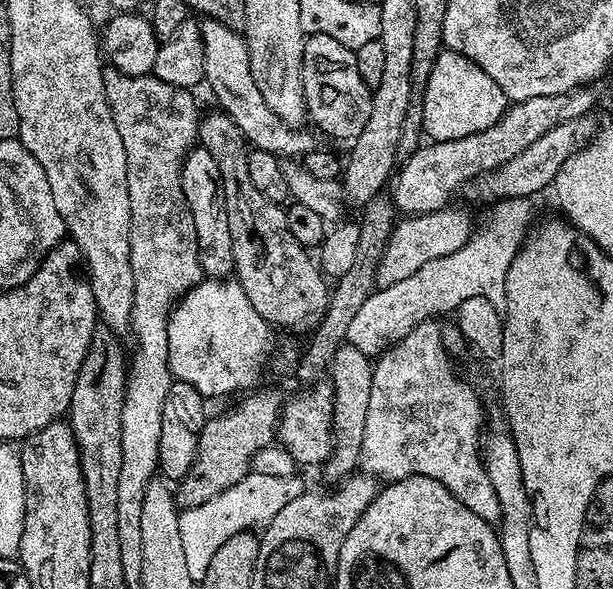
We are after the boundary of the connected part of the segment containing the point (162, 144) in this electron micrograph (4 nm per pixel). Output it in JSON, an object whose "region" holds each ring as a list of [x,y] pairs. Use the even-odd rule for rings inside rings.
{"region":[[[115,69],[104,72],[104,88],[106,89],[106,101],[112,110],[114,125],[118,125],[118,137],[122,137],[122,149],[126,149],[126,185],[130,189],[130,269],[134,275],[134,307],[132,309],[131,334],[136,334],[136,352],[130,355],[130,366],[126,371],[124,385],[124,404],[122,405],[122,469],[118,473],[118,539],[124,539],[124,555],[136,555],[136,511],[142,511],[142,497],[146,491],[146,485],[158,471],[158,437],[162,437],[162,405],[166,401],[166,393],[170,393],[174,382],[168,369],[168,312],[173,310],[174,304],[191,289],[198,286],[205,278],[202,265],[198,261],[198,237],[194,217],[190,213],[190,205],[184,196],[182,189],[182,165],[184,159],[197,142],[200,133],[200,120],[202,111],[196,108],[196,99],[191,90],[172,87],[157,79],[155,75],[122,75]]]}

